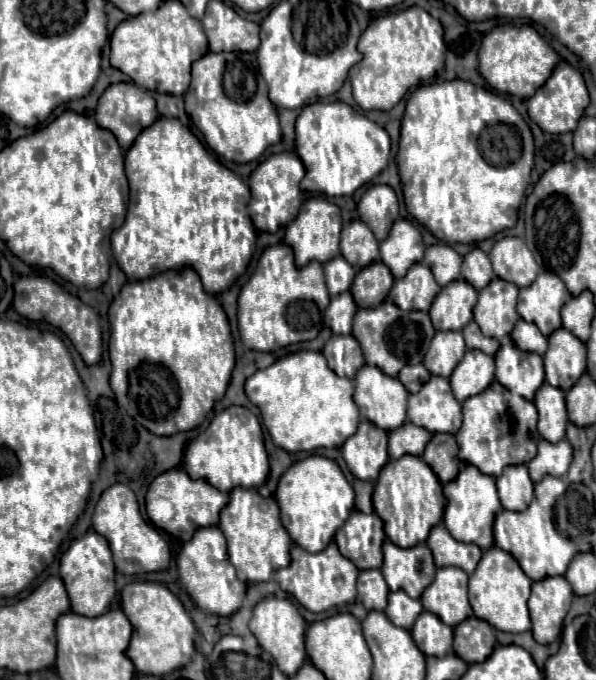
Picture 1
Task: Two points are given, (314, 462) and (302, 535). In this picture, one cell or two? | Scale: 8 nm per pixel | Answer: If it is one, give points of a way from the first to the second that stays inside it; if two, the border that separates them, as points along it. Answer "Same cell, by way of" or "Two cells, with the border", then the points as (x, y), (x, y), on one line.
Same cell, by way of (311, 499)

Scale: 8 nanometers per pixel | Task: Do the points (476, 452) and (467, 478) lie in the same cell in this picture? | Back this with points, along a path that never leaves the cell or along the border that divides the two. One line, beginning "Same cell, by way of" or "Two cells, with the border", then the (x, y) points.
Two cells, with the border (462, 465), (475, 465), (475, 468), (478, 468), (479, 472), (485, 473), (487, 476), (492, 476), (495, 478)

